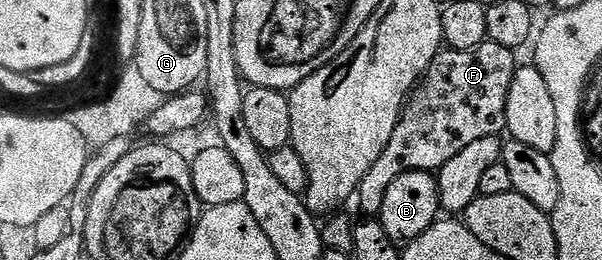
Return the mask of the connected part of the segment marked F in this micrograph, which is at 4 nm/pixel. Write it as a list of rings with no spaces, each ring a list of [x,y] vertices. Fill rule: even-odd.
[[[489,42],[476,46],[476,50],[456,50],[446,48],[439,52],[438,57],[428,66],[426,75],[415,84],[402,107],[400,118],[396,122],[396,130],[392,130],[392,138],[388,146],[384,146],[384,154],[376,158],[372,170],[364,174],[356,193],[356,201],[363,208],[365,215],[377,217],[382,210],[384,194],[388,186],[400,174],[419,170],[437,170],[446,165],[449,160],[456,158],[464,146],[477,142],[485,136],[498,136],[506,126],[506,103],[508,90],[512,86],[512,78],[516,61],[511,49],[491,44]]]

